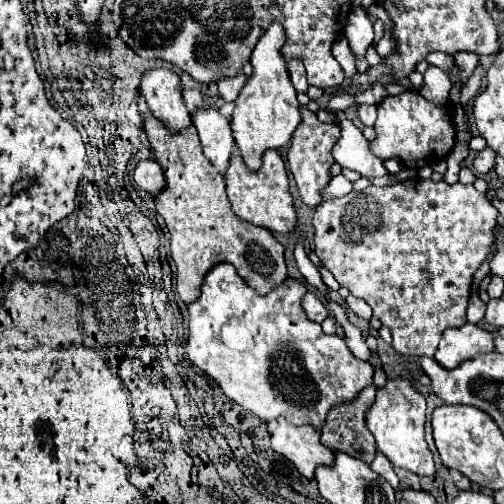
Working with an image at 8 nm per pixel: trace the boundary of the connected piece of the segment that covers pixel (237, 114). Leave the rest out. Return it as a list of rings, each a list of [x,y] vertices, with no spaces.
[[[275,21],[257,41],[253,55],[251,55],[253,73],[247,79],[247,83],[243,85],[241,95],[235,99],[235,111],[231,115],[233,139],[235,139],[235,145],[243,161],[251,169],[257,169],[261,165],[261,155],[265,149],[285,147],[301,121],[299,103],[295,99],[297,91],[291,85],[287,61],[281,53],[283,45],[285,45],[285,29],[281,23]]]

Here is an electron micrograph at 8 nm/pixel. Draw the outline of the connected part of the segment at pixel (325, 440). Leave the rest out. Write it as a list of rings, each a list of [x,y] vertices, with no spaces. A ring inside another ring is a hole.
[[[371,383],[353,401],[345,401],[345,403],[339,403],[337,407],[331,407],[331,411],[323,423],[323,429],[321,429],[321,443],[325,447],[329,447],[331,451],[343,451],[365,463],[373,461],[377,447],[375,447],[375,439],[373,439],[371,431],[365,425],[365,411],[367,411],[369,403],[373,403],[375,391],[377,391],[377,387],[375,387],[375,383]]]

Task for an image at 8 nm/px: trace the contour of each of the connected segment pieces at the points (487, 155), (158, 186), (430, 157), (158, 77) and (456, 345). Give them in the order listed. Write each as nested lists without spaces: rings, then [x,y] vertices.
[[[489,147],[479,151],[473,161],[473,167],[477,169],[477,173],[487,173],[493,165],[495,165],[495,155],[493,155],[493,149],[489,149]]]
[[[141,159],[141,161],[137,163],[137,167],[135,167],[133,179],[135,179],[135,183],[139,185],[139,189],[147,191],[147,193],[153,195],[153,197],[165,187],[163,171],[161,171],[159,163],[153,161],[153,159]]]
[[[419,93],[387,95],[377,105],[379,117],[375,121],[375,139],[369,141],[369,149],[379,159],[399,159],[407,169],[421,169],[433,165],[449,155],[455,145],[455,129],[451,113],[443,111],[435,103],[427,101]]]
[[[159,67],[145,71],[141,77],[141,93],[145,95],[151,113],[171,131],[179,131],[191,125],[191,115],[181,97],[179,77],[171,69]]]
[[[465,323],[463,327],[445,329],[443,339],[433,359],[441,363],[443,367],[453,369],[465,359],[479,355],[479,353],[489,353],[493,349],[495,349],[493,335],[487,329],[483,329],[481,325]]]

